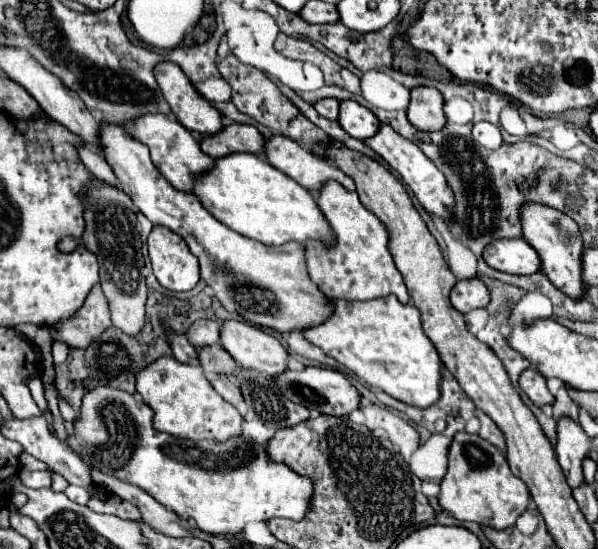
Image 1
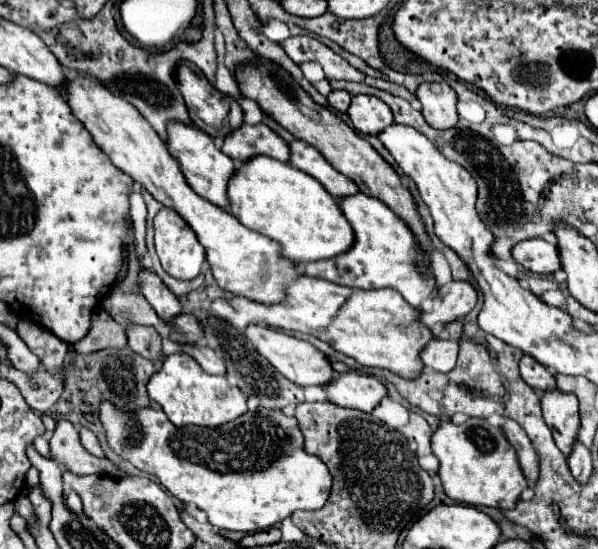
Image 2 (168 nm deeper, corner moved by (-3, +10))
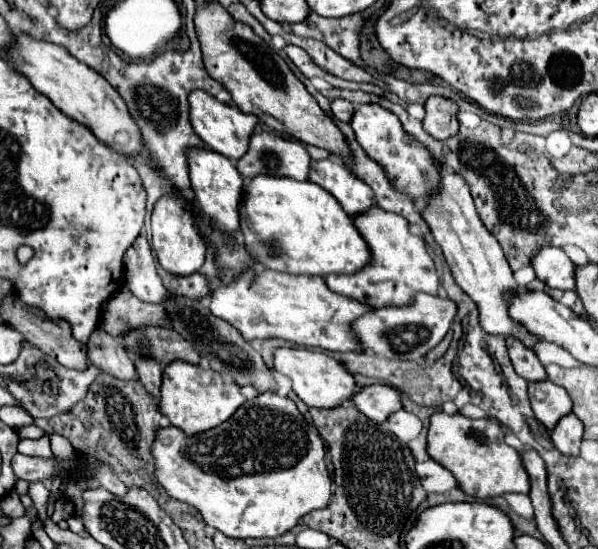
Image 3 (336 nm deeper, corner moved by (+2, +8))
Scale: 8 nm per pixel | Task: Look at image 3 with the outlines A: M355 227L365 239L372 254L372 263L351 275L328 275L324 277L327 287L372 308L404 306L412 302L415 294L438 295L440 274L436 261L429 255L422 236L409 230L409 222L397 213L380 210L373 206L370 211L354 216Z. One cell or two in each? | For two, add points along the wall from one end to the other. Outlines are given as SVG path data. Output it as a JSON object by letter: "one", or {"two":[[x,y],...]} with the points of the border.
{"A":"one"}

